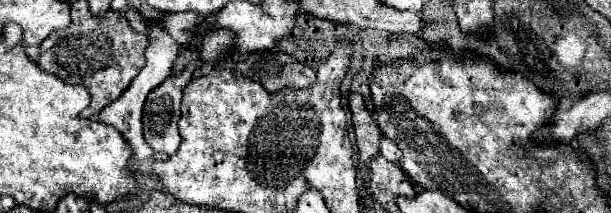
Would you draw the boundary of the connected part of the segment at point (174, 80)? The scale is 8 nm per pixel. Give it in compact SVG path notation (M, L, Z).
M187 66L181 74L175 74L171 78L167 78L163 84L159 84L155 90L151 90L147 100L145 100L145 108L143 108L145 140L157 154L173 156L179 150L179 144L181 144L181 134L179 134L181 110L179 110L179 104L181 104L183 88L189 84L189 80L193 76L193 70L195 70L195 66Z

